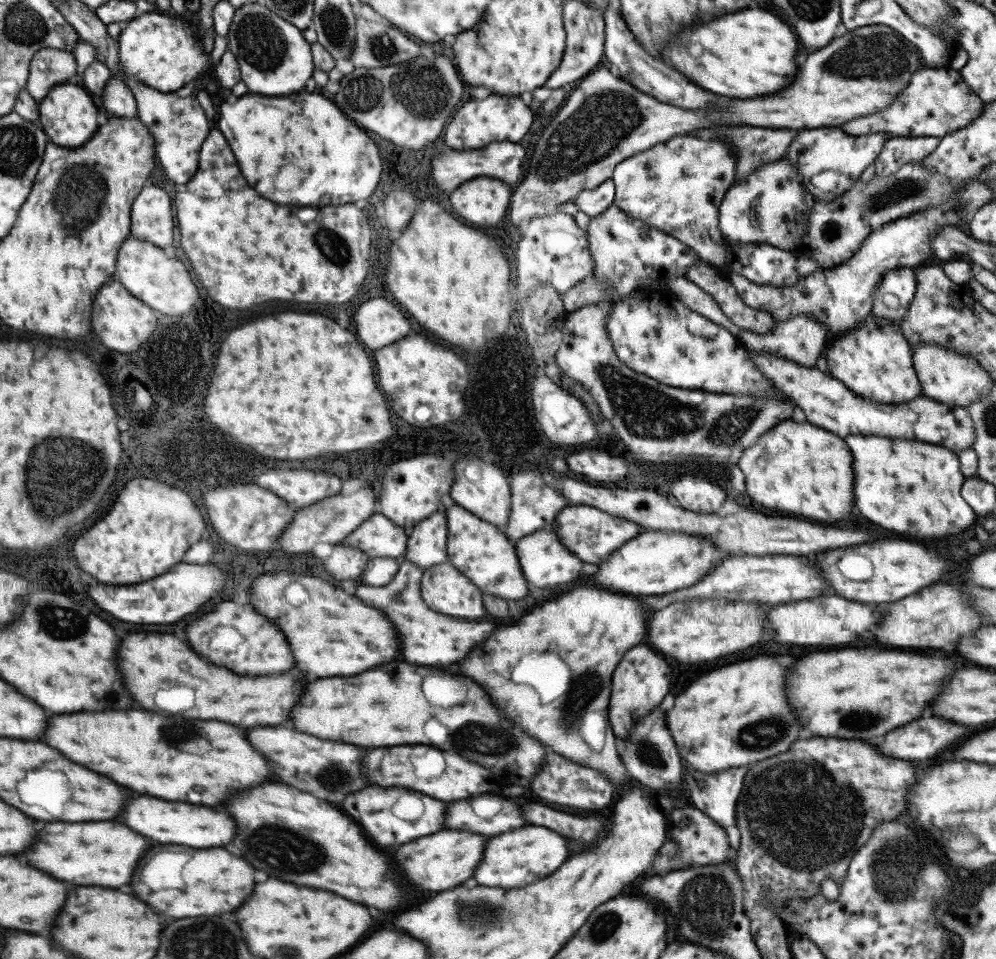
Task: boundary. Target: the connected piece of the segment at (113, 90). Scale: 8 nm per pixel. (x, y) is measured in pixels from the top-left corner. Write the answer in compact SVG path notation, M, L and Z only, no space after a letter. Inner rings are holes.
M111 74L100 94L105 110L115 117L133 118L136 116L136 102L127 85Z

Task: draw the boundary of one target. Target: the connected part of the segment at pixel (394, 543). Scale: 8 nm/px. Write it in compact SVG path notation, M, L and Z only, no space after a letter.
M378 511L368 516L353 532L339 541L343 546L358 548L369 557L401 560L405 552L407 532Z

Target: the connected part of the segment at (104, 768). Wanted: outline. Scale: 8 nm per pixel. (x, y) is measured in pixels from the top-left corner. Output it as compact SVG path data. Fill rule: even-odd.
M107 710L107 712L75 712L59 714L47 720L45 744L59 750L71 762L93 770L103 776L111 776L115 784L131 788L139 794L163 798L163 800L181 800L189 804L213 806L229 796L233 790L247 790L261 782L267 782L271 770L267 762L255 752L249 742L243 738L243 730L223 722L199 722L185 720L181 716L159 716L143 710Z

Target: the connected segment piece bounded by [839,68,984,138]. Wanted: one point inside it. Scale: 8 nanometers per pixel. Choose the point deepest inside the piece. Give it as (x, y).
(936, 102)

